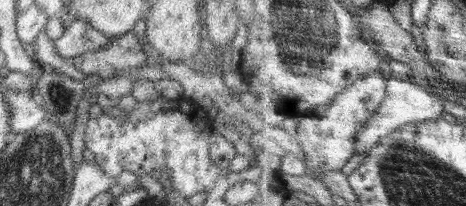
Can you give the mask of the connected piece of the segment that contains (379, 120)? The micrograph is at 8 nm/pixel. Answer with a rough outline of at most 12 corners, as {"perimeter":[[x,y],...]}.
{"perimeter":[[389,76],[383,106],[359,131],[366,154],[410,122],[441,118],[445,103]]}

